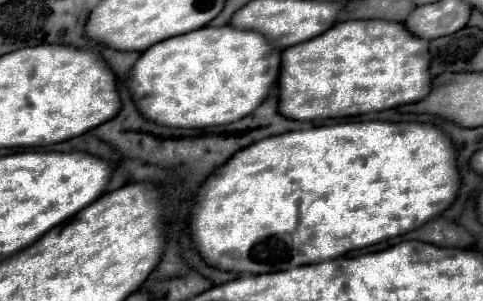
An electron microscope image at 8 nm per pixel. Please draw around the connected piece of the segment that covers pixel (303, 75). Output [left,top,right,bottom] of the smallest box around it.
[279,20,433,120]

